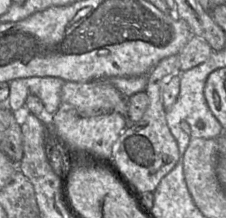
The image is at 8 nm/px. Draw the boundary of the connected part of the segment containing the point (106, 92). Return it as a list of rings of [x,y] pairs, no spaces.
[[[104,79],[90,82],[66,81],[60,97],[61,103],[71,105],[81,116],[118,112],[127,117],[127,99]]]

